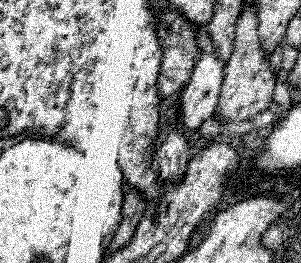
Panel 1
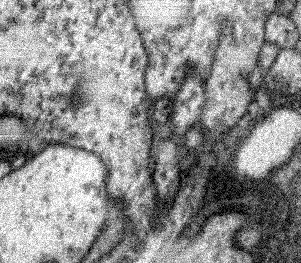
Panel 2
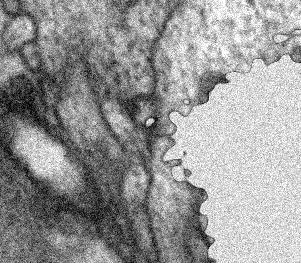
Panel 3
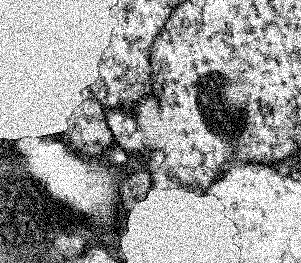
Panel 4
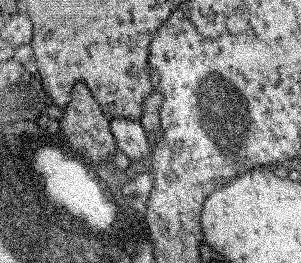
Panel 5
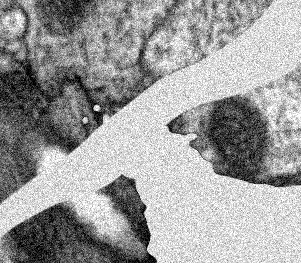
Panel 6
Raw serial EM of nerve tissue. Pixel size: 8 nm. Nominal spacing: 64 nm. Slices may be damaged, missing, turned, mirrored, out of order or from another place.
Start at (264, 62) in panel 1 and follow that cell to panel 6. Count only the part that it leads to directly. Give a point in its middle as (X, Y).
(70, 114)

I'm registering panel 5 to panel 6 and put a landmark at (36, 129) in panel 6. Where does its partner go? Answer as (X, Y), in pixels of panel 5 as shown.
(52, 148)

